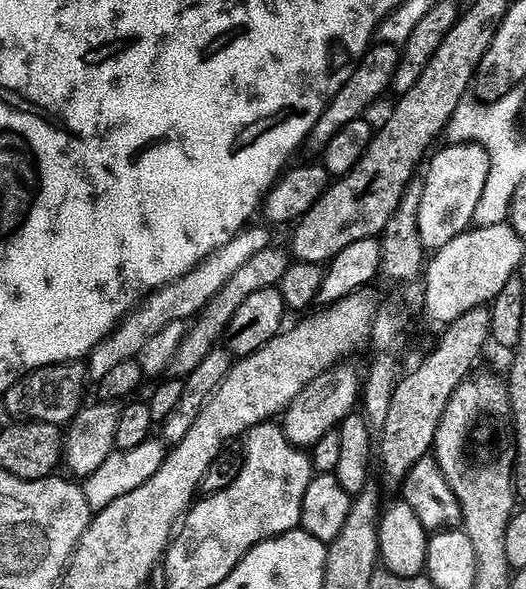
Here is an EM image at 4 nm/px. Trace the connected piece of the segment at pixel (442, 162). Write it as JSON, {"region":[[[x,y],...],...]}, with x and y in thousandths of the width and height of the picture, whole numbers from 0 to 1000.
{"region":[[[867,243],[831,256],[816,265],[810,306],[802,311],[802,333],[791,353],[798,409],[817,430],[844,423],[852,409],[867,409],[867,402],[895,390],[905,348],[913,348],[913,334],[920,334],[920,314],[932,292],[932,268],[907,244]]]}

